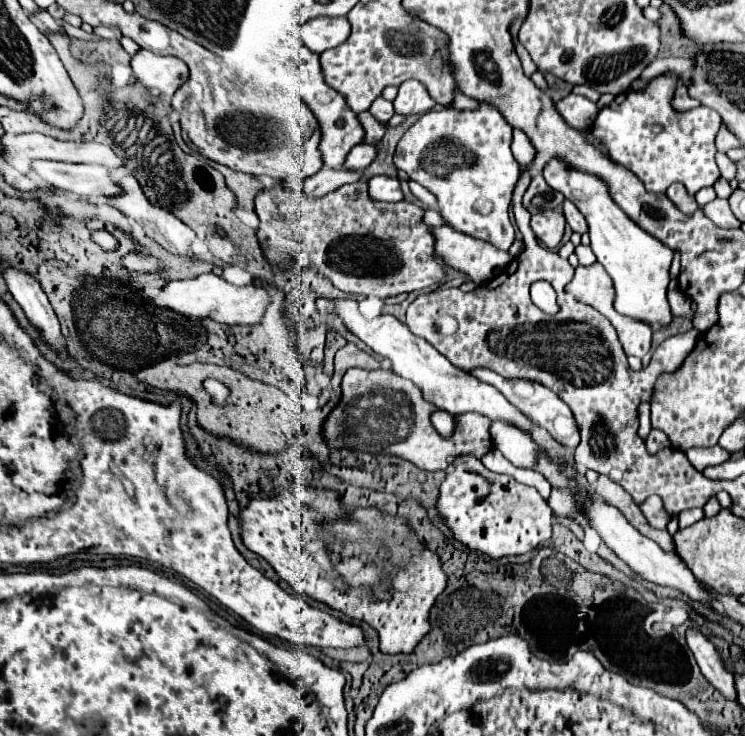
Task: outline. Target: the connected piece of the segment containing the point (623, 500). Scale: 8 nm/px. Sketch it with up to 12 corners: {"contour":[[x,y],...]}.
{"contour":[[600,474],[596,494],[640,534],[674,550],[670,534],[652,528],[620,484]]}

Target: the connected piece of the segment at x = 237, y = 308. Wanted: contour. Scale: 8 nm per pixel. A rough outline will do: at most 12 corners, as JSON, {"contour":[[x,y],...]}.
{"contour":[[216,274],[168,282],[152,302],[194,320],[256,324],[270,302],[256,284]]}

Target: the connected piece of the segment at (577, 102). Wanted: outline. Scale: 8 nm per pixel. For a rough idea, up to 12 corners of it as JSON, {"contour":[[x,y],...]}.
{"contour":[[568,94],[556,110],[576,130],[590,128],[598,106]]}

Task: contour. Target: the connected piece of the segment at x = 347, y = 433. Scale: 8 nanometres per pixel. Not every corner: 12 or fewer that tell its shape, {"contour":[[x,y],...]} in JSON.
{"contour":[[350,368],[322,422],[328,448],[392,454],[420,470],[492,450],[488,418],[454,436],[392,370]]}

